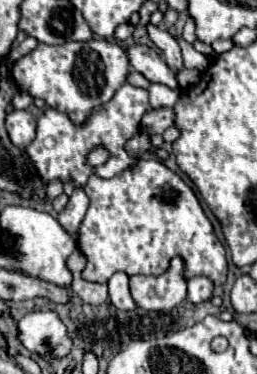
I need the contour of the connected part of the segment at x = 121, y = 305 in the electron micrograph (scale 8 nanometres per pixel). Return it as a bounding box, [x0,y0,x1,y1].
[107,273,135,309]

